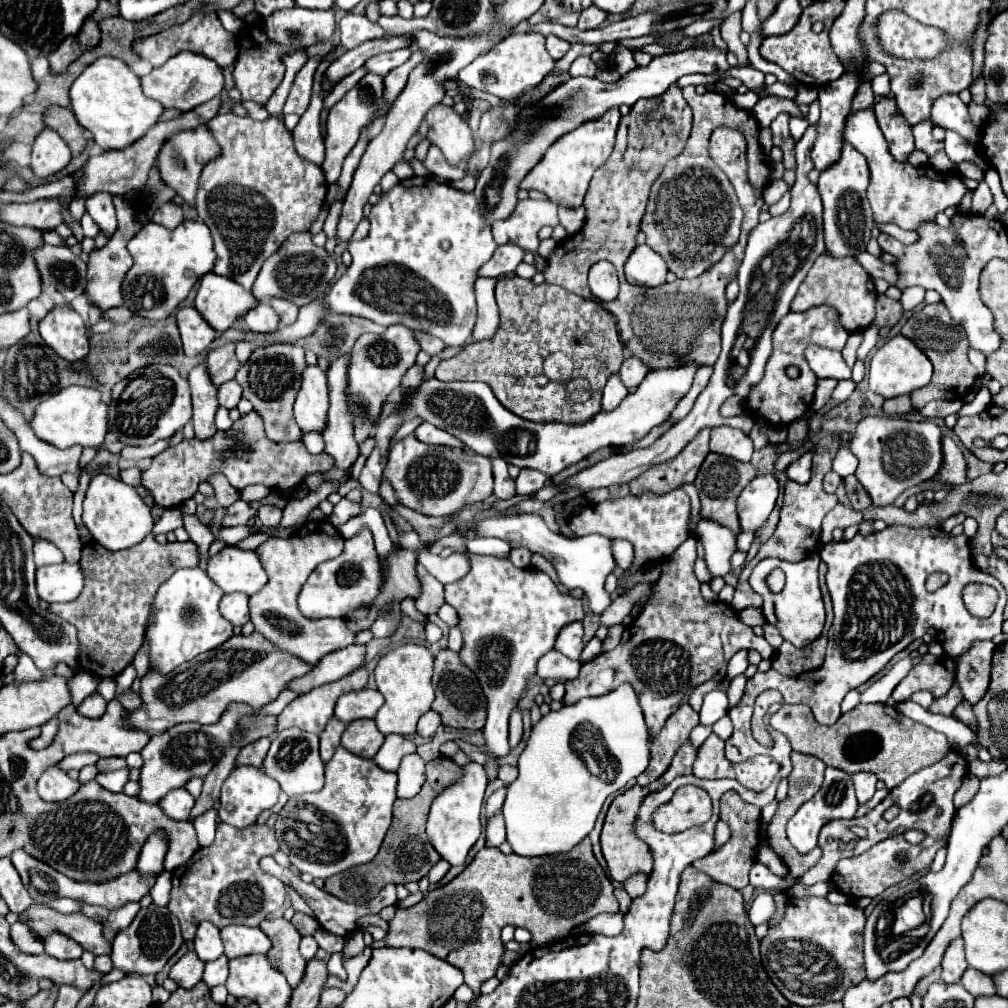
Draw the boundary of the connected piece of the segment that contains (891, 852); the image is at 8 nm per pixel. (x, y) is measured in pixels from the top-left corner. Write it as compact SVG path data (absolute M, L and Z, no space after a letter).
M894 835L894 837L886 839L886 841L870 847L862 855L842 859L836 865L836 871L834 871L832 879L834 879L836 887L838 887L838 891L846 893L848 897L854 897L854 899L858 899L858 897L876 897L884 889L888 889L890 885L900 883L904 879L910 879L920 869L930 867L936 851L940 847L946 847L946 843L948 843L948 839L930 839L930 837L926 837L922 843L912 845L902 835Z

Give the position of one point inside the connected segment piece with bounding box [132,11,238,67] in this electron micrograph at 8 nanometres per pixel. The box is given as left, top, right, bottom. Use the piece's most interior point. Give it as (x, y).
(202, 33)

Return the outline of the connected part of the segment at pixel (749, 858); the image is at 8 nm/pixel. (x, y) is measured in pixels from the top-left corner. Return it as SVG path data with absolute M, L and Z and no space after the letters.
M736 791L724 793L722 799L720 799L720 819L724 823L728 823L732 835L730 835L726 845L722 845L718 851L702 857L700 861L694 861L692 865L698 871L710 875L718 883L730 885L734 889L744 889L748 885L748 871L750 871L750 867L758 859L758 849L760 849L760 815L762 815L762 809L754 807L754 805L748 805L748 803L742 803L742 799L740 799L740 795Z

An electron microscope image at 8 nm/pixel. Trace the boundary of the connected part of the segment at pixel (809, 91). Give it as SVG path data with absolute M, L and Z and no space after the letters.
M798 87L798 95L796 95L794 103L796 103L796 105L802 105L802 103L810 105L816 97L818 97L818 91L816 91L814 87Z

